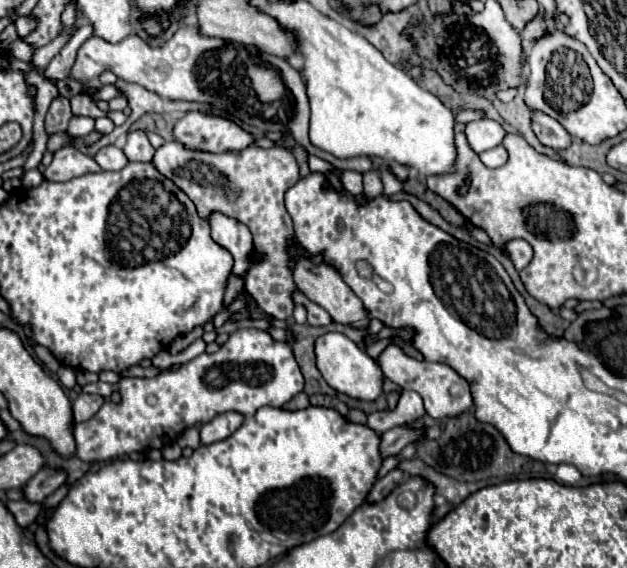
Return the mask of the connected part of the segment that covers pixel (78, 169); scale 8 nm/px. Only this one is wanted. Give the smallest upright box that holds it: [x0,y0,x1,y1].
[43,148,99,182]

